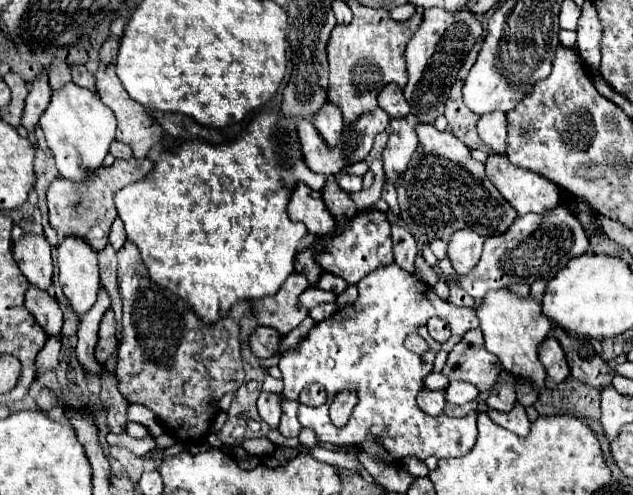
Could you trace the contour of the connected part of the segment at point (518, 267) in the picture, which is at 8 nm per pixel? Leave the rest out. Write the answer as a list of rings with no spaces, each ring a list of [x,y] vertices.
[[[558,205],[546,213],[522,215],[518,221],[514,221],[514,225],[510,225],[506,233],[488,237],[484,241],[484,251],[478,265],[456,281],[468,295],[482,299],[488,291],[502,289],[512,283],[532,285],[538,279],[550,281],[550,277],[554,277],[554,273],[558,273],[558,269],[562,269],[570,257],[586,253],[588,247],[588,235],[584,233],[578,219],[564,205]]]

